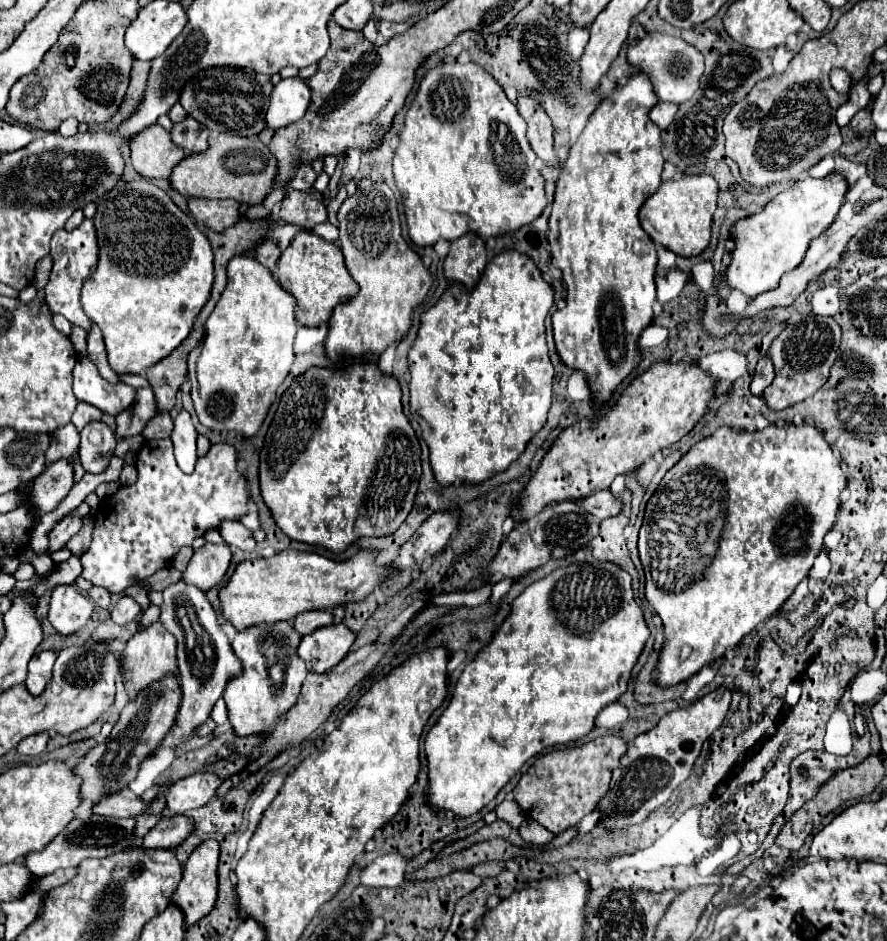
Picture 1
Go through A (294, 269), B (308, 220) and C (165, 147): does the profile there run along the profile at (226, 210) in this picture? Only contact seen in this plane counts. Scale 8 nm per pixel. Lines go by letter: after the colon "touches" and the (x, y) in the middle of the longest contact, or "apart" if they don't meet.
A: apart
B: apart
C: apart

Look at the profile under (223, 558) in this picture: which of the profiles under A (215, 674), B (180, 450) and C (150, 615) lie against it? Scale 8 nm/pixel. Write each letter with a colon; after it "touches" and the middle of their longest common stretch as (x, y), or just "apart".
A: touches (193, 584)
B: apart
C: apart

